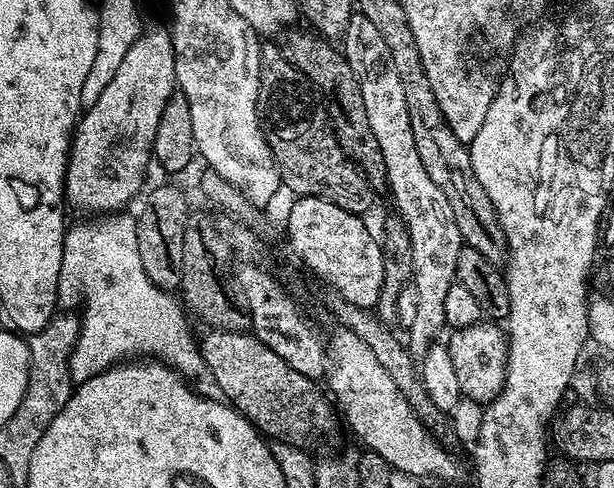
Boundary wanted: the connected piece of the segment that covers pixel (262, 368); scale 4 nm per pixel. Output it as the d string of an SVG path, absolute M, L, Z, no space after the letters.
M209 330L205 333L207 334L203 340L200 339L199 347L208 375L213 376L225 394L223 396L268 439L279 439L289 445L303 448L307 446L306 442L313 441L318 434L327 434L334 428L336 415L333 413L332 403L325 394L323 399L322 392L315 390L316 383L301 376L301 372L289 368L289 364L285 364L285 360L281 360L281 356L273 352L273 348L261 344L261 340L256 338L254 333L231 333L224 330Z

